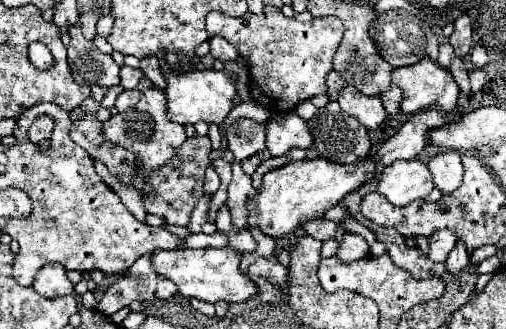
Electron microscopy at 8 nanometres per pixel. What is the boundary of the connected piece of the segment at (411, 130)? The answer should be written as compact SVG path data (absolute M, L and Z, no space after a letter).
M436 108L414 114L388 142L380 144L378 156L382 164L390 166L394 160L414 160L426 146L426 132L444 124L446 118Z

